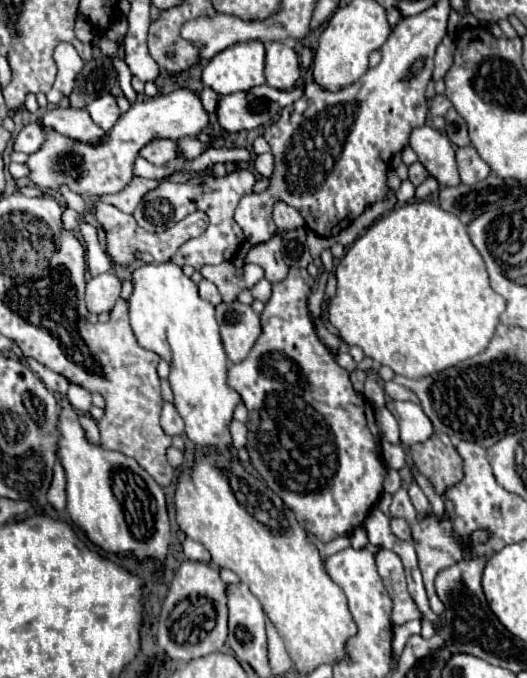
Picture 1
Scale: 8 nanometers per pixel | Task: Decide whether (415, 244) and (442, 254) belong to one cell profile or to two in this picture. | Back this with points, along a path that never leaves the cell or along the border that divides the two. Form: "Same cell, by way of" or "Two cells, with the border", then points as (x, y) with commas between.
Same cell, by way of (414, 245), (425, 248)

